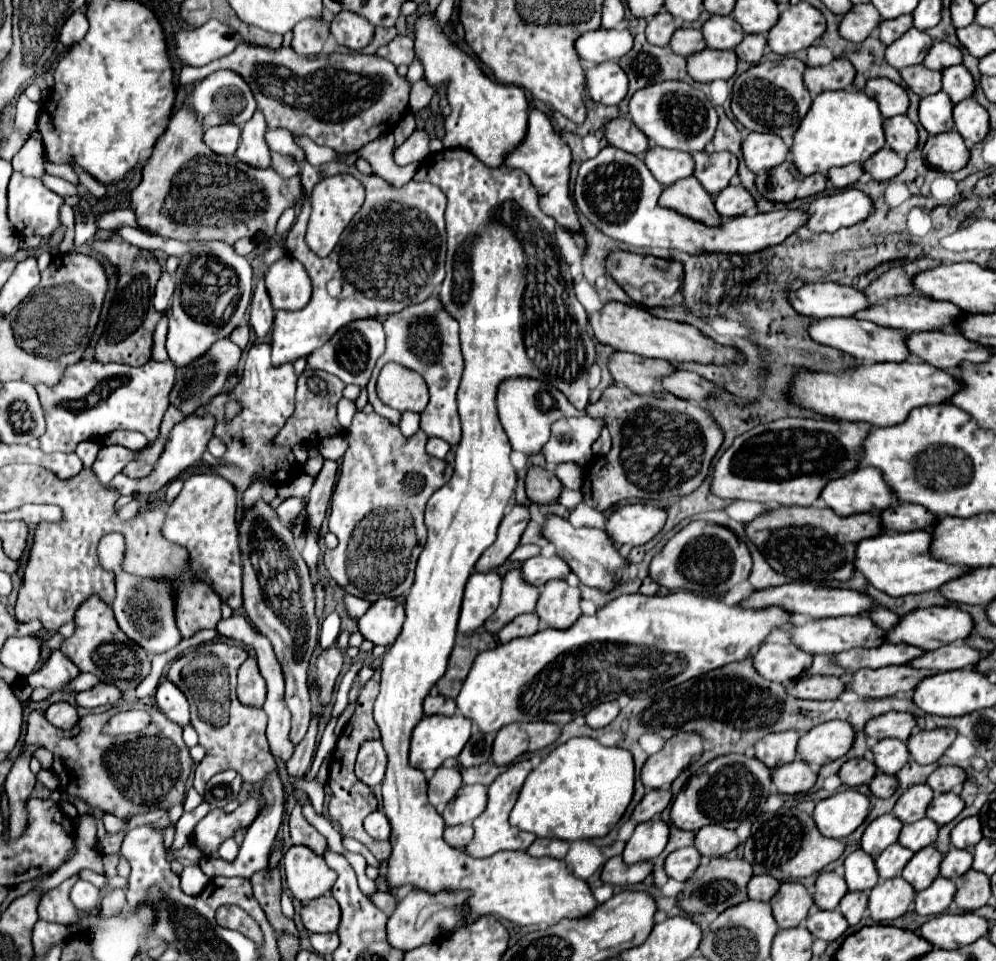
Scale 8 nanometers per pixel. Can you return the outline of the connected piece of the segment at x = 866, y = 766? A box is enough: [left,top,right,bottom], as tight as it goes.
[839,757,877,785]

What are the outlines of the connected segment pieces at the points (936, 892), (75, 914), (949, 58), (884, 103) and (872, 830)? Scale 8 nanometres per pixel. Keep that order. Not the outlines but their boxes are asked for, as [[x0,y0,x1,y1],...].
[[915,877,955,917],[37,875,83,925],[923,43,963,71],[865,79,909,117],[861,813,903,859]]

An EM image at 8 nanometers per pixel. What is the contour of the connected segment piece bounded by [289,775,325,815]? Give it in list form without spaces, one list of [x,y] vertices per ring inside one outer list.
[[[289,775],[289,783],[297,789],[304,791],[311,800],[313,800],[312,806],[318,814],[323,814],[325,791],[324,786],[319,782],[305,781],[305,779],[299,779],[299,777],[293,777]]]

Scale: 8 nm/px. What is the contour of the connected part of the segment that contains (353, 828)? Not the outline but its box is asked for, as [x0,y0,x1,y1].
[328,683,391,863]

